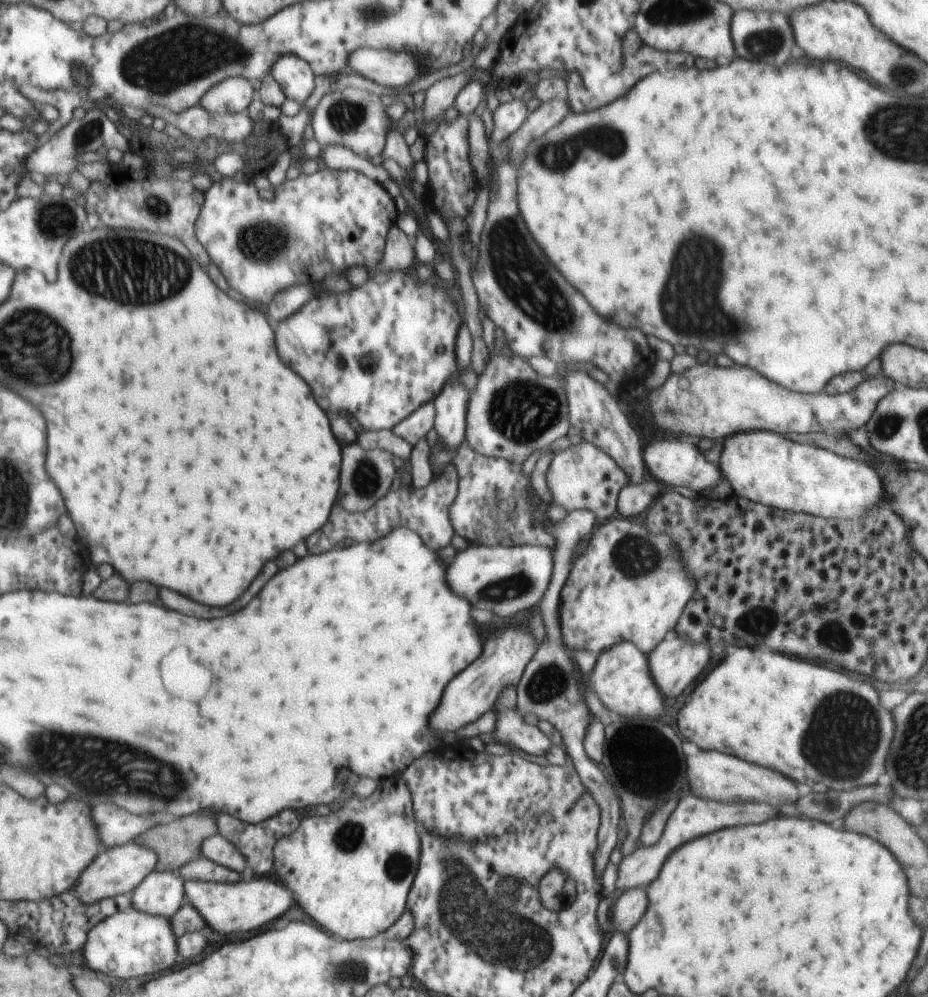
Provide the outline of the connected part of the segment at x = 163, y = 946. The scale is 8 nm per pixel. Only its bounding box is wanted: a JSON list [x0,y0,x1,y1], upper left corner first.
[81,907,180,980]

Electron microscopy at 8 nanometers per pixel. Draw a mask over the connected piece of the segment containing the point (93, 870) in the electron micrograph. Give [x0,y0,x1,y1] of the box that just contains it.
[72,842,158,905]

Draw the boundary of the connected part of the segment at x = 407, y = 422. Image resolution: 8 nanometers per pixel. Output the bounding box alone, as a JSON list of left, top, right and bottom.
[392,401,434,447]

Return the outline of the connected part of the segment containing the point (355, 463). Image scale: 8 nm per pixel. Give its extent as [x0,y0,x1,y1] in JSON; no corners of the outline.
[340,444,397,512]

